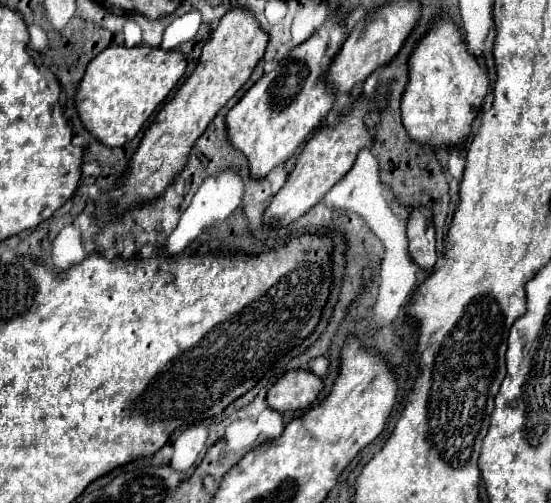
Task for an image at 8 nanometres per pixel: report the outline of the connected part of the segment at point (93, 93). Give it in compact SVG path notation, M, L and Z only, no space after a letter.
M114 45L98 53L86 67L86 73L78 85L76 91L76 111L86 127L86 131L96 137L106 147L122 147L124 143L132 141L142 125L148 121L148 117L154 113L154 109L168 97L168 93L176 87L178 79L184 75L186 69L186 57L178 51L164 51L164 49L152 49L152 47L122 47Z

